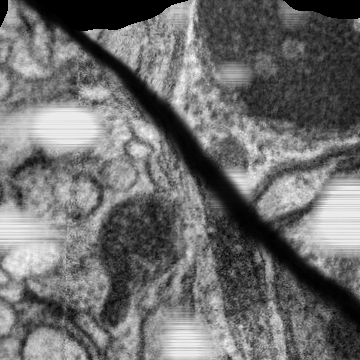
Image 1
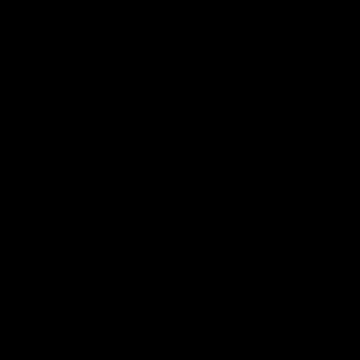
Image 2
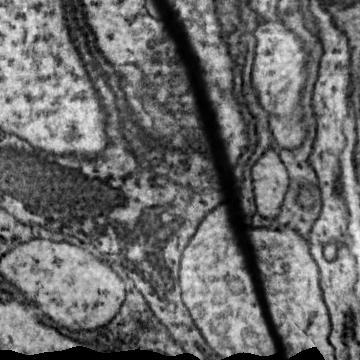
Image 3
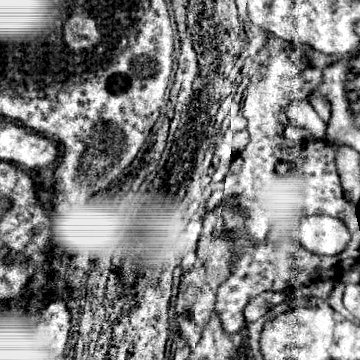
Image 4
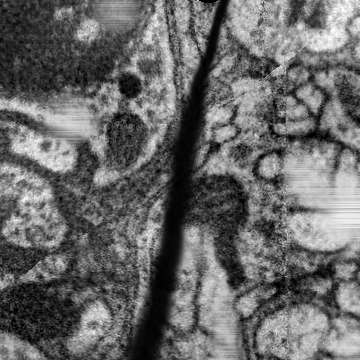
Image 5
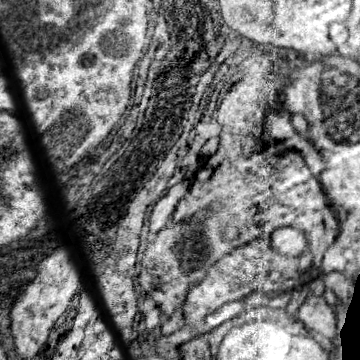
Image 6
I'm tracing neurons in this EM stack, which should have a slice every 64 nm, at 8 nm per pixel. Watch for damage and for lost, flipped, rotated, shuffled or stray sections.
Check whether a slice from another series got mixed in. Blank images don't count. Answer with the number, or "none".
3

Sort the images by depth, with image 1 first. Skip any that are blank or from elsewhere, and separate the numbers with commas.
1, 5, 4, 6

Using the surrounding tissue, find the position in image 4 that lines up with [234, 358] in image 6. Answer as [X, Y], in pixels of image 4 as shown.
[275, 351]

